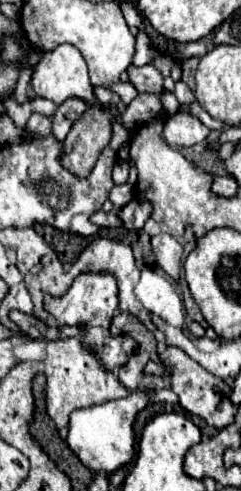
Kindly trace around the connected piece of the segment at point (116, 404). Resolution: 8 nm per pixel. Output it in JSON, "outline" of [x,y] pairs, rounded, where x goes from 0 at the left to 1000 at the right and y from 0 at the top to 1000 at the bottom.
{"outline":[[[568,794],[568,798],[544,798],[544,807],[519,807],[494,815],[444,815],[427,823],[394,823],[369,831],[328,831],[295,843],[278,904],[361,953],[378,953],[386,961],[427,957],[461,965],[552,937],[552,925],[560,925],[552,859],[560,859],[560,847],[602,827],[627,823],[618,798],[627,794]]]}

